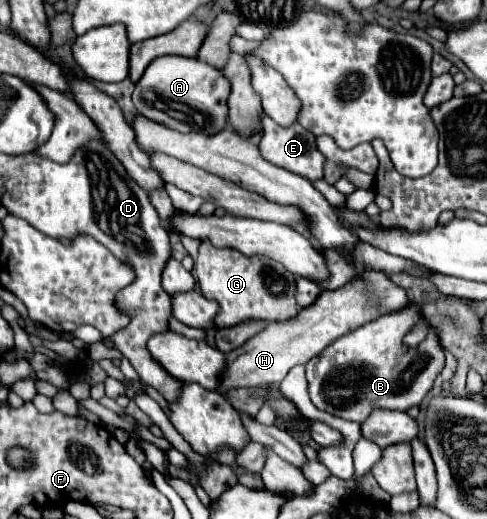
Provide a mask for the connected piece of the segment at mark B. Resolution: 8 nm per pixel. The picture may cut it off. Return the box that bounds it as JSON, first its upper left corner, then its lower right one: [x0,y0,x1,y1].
[306,303,446,423]

